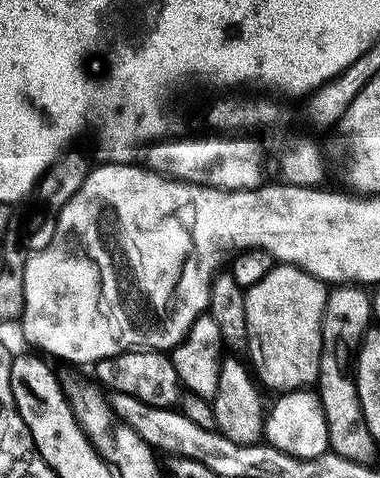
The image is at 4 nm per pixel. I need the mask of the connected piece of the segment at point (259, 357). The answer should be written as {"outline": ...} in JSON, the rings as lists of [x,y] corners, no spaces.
{"outline":[[[277,263],[263,281],[255,281],[255,285],[248,287],[245,293],[248,362],[262,388],[270,387],[273,393],[284,393],[309,389],[316,384],[321,326],[328,296],[326,284],[290,263]]]}

